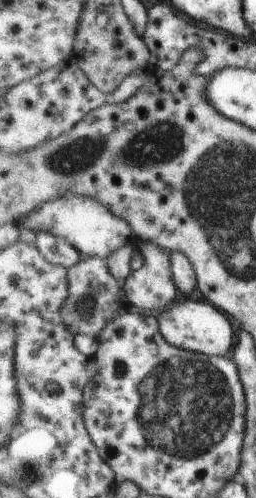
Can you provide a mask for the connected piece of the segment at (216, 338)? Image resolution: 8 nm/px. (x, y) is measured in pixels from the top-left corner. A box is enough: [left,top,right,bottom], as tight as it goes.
[159,298,235,356]

